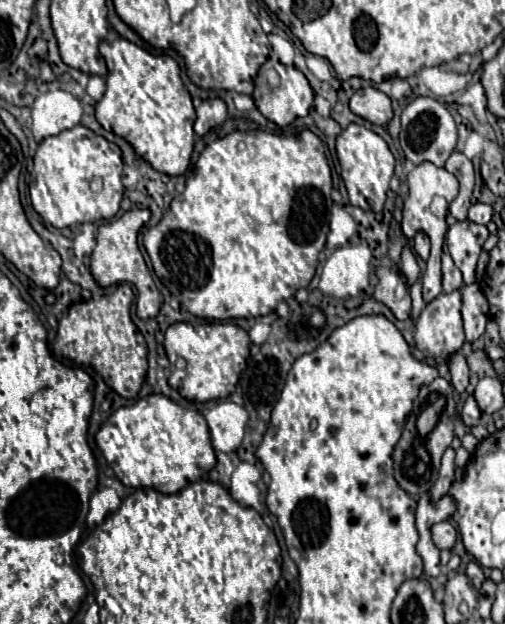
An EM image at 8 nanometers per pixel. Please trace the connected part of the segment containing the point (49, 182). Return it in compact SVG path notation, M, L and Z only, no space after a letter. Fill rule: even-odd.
M76 125L68 131L62 131L62 133L54 135L54 137L46 137L38 145L38 151L36 151L36 157L34 157L34 171L31 173L29 183L32 205L34 205L36 213L42 217L42 221L56 227L56 229L80 225L80 223L86 223L86 221L110 219L118 213L122 193L124 193L122 167L124 167L124 163L122 163L120 147L116 143L106 141L102 135L96 135L92 129L88 129L84 125ZM92 177L102 177L104 187L102 187L100 193L90 191L90 179Z

